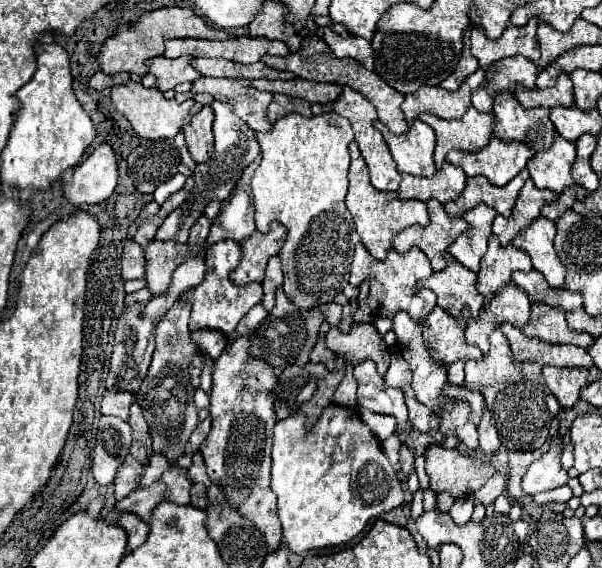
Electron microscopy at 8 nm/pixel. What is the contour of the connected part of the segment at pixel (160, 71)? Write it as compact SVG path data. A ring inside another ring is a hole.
M161 56L161 60L155 60L155 58L149 60L147 68L157 78L157 88L167 92L181 82L193 82L193 80L201 78L201 74L197 74L193 70L189 60L193 60L193 58L181 56L181 58L175 58L175 60L167 60L165 56Z

